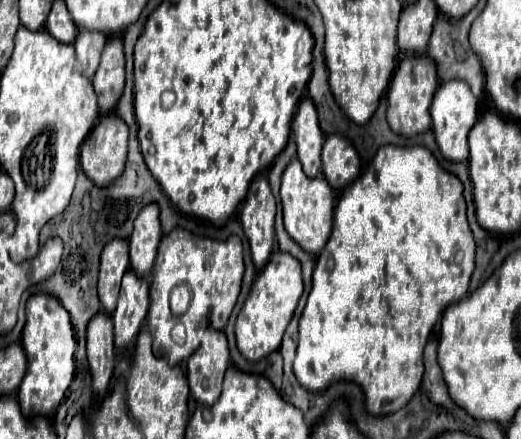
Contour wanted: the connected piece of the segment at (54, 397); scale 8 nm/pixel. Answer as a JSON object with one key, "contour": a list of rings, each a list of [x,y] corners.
{"contour":[[[31,295],[27,301],[27,323],[21,335],[21,345],[27,353],[27,371],[25,377],[21,381],[21,387],[17,391],[17,399],[21,405],[21,411],[25,417],[47,417],[51,415],[59,403],[65,399],[65,393],[71,385],[71,379],[75,375],[75,351],[77,351],[77,343],[75,343],[75,331],[71,327],[71,315],[67,315],[67,309],[63,307],[63,303],[59,303],[59,299],[55,299],[53,295]]]}

